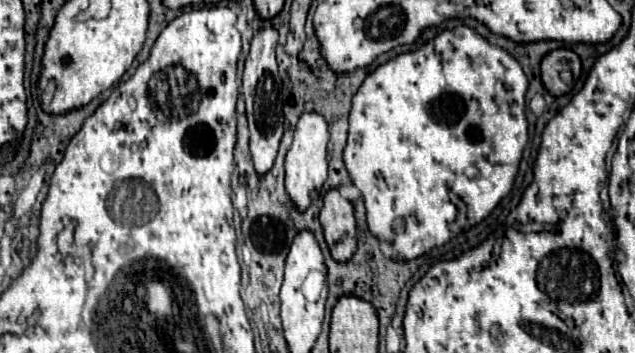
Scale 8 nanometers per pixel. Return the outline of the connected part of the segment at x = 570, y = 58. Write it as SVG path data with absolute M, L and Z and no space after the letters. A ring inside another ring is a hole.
M557 48L541 60L541 80L553 96L563 96L569 92L569 86L561 80L563 70L569 70L575 78L581 76L581 60L573 50Z

